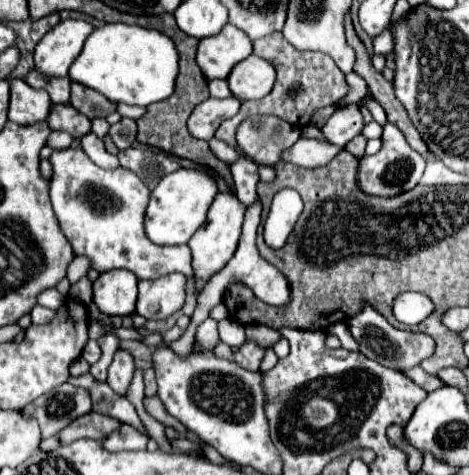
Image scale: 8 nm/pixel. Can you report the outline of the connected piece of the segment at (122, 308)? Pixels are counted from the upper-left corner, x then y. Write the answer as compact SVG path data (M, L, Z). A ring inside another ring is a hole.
M108 270L94 280L94 302L108 316L126 316L136 308L138 278L130 270Z

